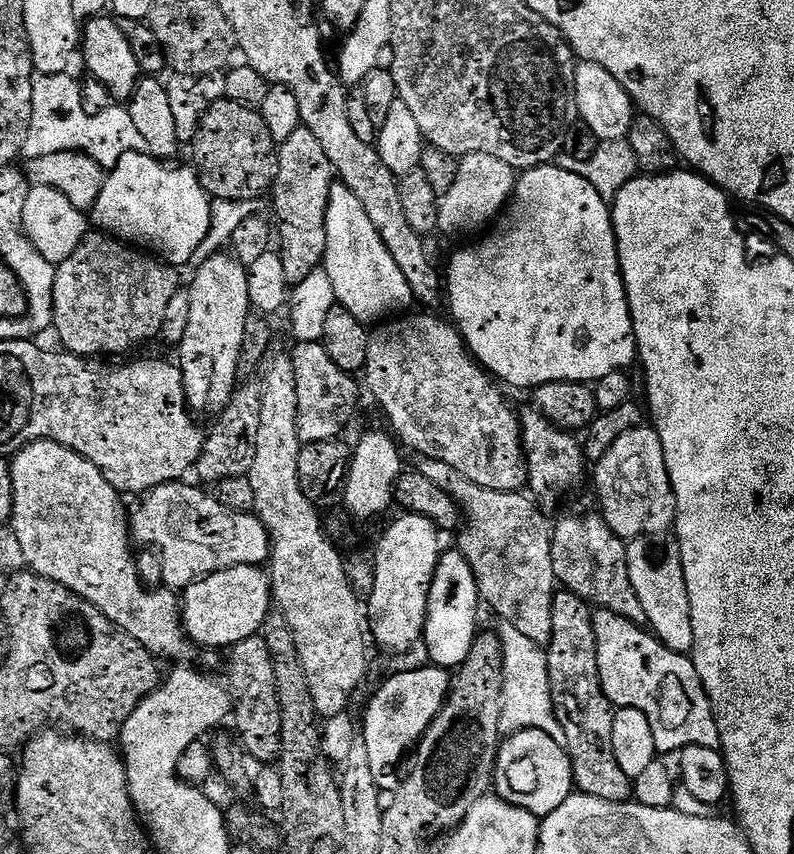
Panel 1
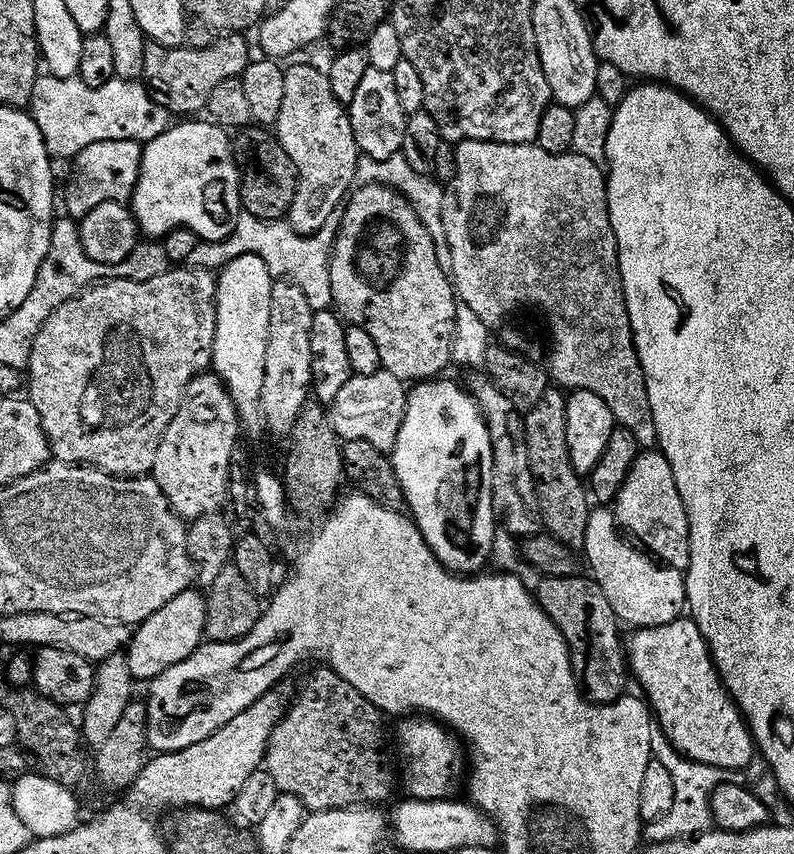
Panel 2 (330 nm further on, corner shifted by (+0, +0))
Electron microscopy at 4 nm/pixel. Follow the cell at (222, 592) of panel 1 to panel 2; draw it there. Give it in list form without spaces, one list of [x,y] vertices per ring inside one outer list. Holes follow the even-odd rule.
[[[189,590],[178,594],[158,614],[146,618],[132,633],[132,642],[126,649],[130,674],[136,682],[157,680],[170,666],[178,666],[178,662],[186,662],[190,654],[194,654],[205,643],[206,606],[205,593],[200,590]]]

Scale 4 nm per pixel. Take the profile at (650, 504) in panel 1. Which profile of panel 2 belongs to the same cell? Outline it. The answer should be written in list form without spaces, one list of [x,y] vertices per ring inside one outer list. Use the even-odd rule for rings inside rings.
[[[644,450],[639,453],[616,494],[614,511],[617,525],[629,537],[637,536],[641,540],[639,543],[657,561],[687,573],[690,566],[690,522],[682,494],[678,494],[678,482],[674,482],[674,470],[670,470],[670,462],[663,452]]]

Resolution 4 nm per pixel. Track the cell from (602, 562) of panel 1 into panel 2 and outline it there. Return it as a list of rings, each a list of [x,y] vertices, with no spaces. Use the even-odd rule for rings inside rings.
[[[552,386],[546,394],[542,394],[542,402],[534,406],[524,416],[524,441],[528,447],[528,461],[532,477],[536,483],[536,497],[540,507],[540,518],[547,535],[554,537],[573,550],[583,549],[586,542],[586,526],[590,515],[590,492],[585,481],[576,473],[570,462],[570,450],[566,446],[566,406],[568,396],[559,387]]]

